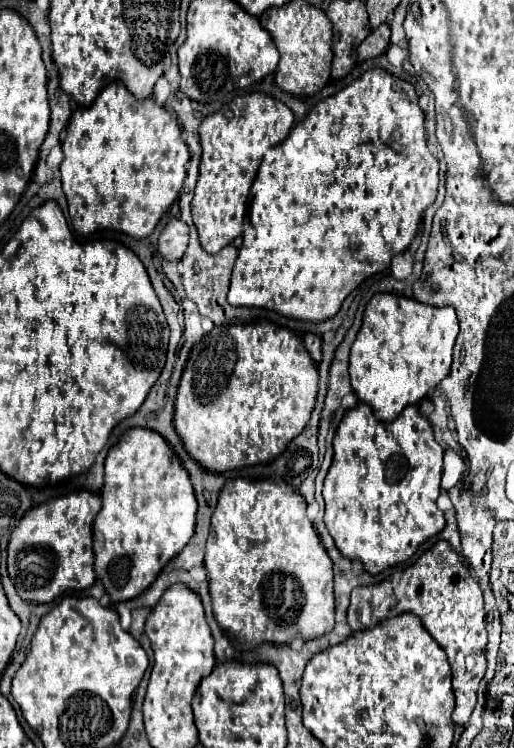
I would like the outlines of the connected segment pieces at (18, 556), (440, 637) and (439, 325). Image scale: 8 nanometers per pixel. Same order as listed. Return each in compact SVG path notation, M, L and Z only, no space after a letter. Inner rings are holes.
M73 491L71 495L49 499L31 507L9 539L9 577L29 603L51 603L65 591L81 591L95 583L93 569L93 519L101 511L101 497L91 491Z
M437 541L429 551L425 551L415 561L413 567L393 573L391 577L387 577L377 585L357 587L351 593L347 613L347 621L353 631L361 631L365 627L361 623L361 611L365 605L369 605L371 609L373 625L401 613L415 613L421 617L431 637L445 649L453 671L453 691L455 691L453 721L457 725L467 725L475 709L477 687L487 671L487 659L485 659L487 629L485 629L483 593L479 581L471 575L471 569L465 565L461 555L453 551L449 543Z
M377 293L371 297L371 301L365 307L363 325L351 347L349 373L355 395L359 397L359 401L369 403L369 407L373 407L377 419L385 423L387 433L389 425L391 427L403 425L405 409L413 405L418 406L423 397L449 373L451 351L457 333L459 333L459 321L453 307L433 307L393 293Z

